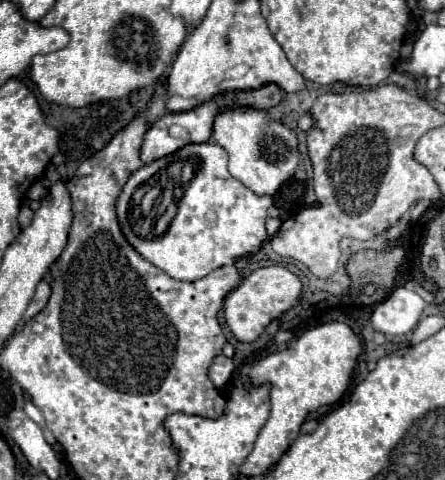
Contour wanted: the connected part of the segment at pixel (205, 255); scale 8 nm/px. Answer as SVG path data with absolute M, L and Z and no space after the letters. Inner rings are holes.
M189 144L181 148L179 152L159 158L151 164L145 164L139 168L123 186L123 192L117 202L117 218L121 224L121 230L125 238L135 246L135 250L149 260L153 266L161 268L175 280L199 280L207 276L209 272L233 264L239 256L257 252L267 238L265 232L265 220L267 220L267 208L273 204L271 196L255 196L247 186L243 186L239 180L235 180L227 170L227 152L215 144ZM189 164L191 176L183 174L179 176L179 168ZM171 202L181 202L181 210L173 208L167 210Z

